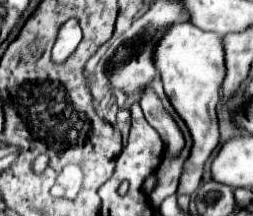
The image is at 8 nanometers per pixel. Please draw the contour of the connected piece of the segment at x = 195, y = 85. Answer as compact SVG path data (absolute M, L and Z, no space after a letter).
M191 22L173 24L155 50L155 66L161 72L165 94L169 96L173 108L185 120L193 136L193 148L183 166L179 194L193 194L199 188L203 166L219 144L217 106L221 102L221 84L225 80L225 54L223 52L225 50L223 50L221 36L199 30Z

